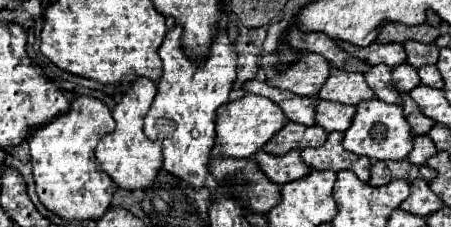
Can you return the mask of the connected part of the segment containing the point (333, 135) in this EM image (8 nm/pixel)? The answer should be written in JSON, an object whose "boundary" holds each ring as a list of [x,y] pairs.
{"boundary":[[[330,132],[326,142],[320,148],[304,148],[300,150],[302,160],[316,170],[342,170],[350,168],[360,180],[368,180],[370,176],[370,160],[366,156],[350,154],[342,148],[342,132]]]}

